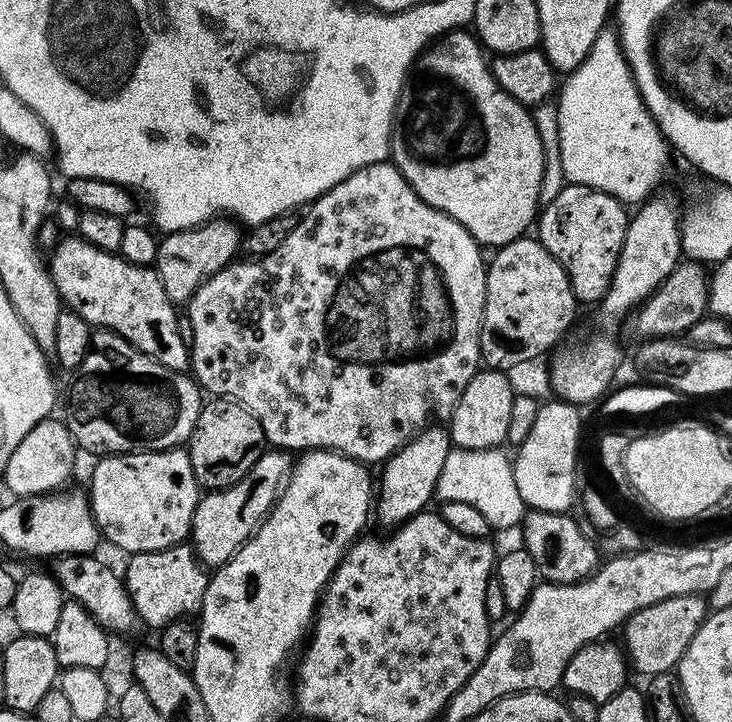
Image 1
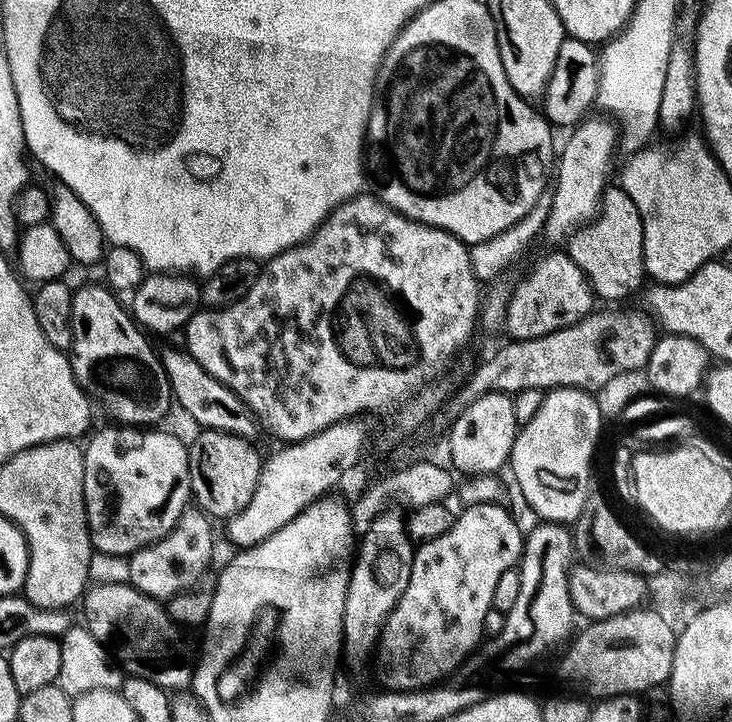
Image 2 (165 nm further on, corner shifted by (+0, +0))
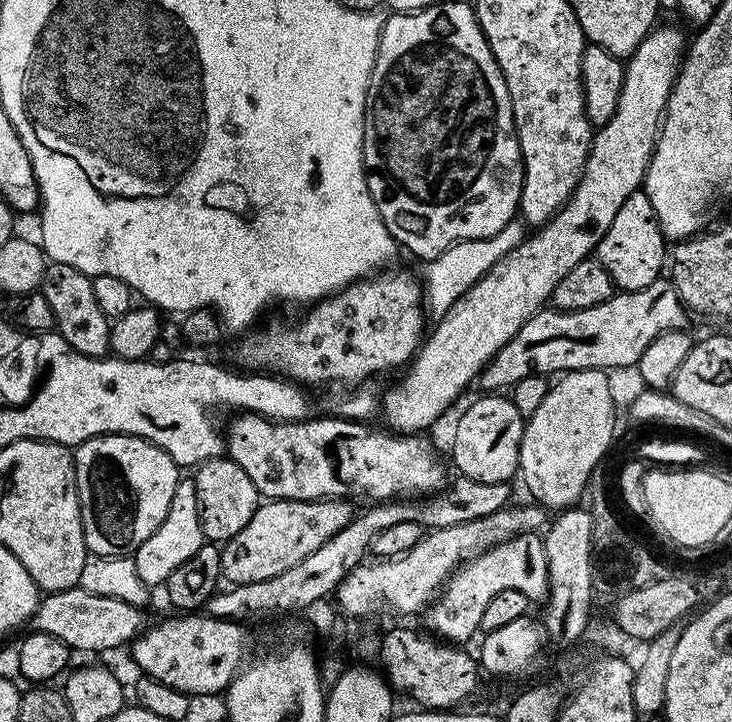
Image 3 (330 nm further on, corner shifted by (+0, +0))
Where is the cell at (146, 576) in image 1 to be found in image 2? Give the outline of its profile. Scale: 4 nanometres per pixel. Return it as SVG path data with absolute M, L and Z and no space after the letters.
M189 506L174 522L174 526L160 540L139 548L127 557L129 578L127 583L137 588L142 594L161 602L167 602L174 594L186 590L204 572L209 571L212 560L212 525L213 521L203 509Z

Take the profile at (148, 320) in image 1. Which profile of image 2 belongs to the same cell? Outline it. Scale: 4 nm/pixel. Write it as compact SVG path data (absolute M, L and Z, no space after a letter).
M169 346L164 350L165 352L159 353L159 357L164 363L172 387L172 399L178 408L181 408L201 429L224 431L247 438L255 437L255 432L258 432L256 415L244 405L238 394L234 394L234 390L218 382L218 378L206 374L206 370L202 370L202 366L198 366L196 359L186 350Z

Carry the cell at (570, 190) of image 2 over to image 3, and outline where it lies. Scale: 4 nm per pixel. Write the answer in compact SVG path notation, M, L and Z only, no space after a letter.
M660 28L649 32L631 56L627 57L624 66L622 94L618 94L618 108L610 122L599 125L595 129L592 145L586 158L584 172L580 175L578 186L572 192L562 208L559 208L547 224L537 227L533 234L525 235L516 248L496 262L468 290L461 294L444 316L435 321L436 329L421 343L414 359L407 365L408 373L397 388L392 388L382 396L382 412L388 415L387 427L396 434L420 434L428 428L460 395L468 383L475 381L480 373L492 363L492 359L526 326L526 322L534 313L541 311L551 301L554 286L578 266L578 262L589 259L595 253L598 242L606 230L610 230L610 222L622 210L622 202L630 198L630 194L641 191L644 175L656 145L656 133L660 130L660 121L664 107L670 98L670 90L676 81L676 73L682 63L686 51L686 36L676 28Z

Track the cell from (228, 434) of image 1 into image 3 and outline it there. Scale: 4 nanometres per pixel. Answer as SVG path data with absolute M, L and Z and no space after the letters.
M227 456L208 459L197 465L195 472L192 479L195 482L199 521L202 522L203 534L207 541L223 544L250 522L250 518L260 505L259 492L246 472Z

